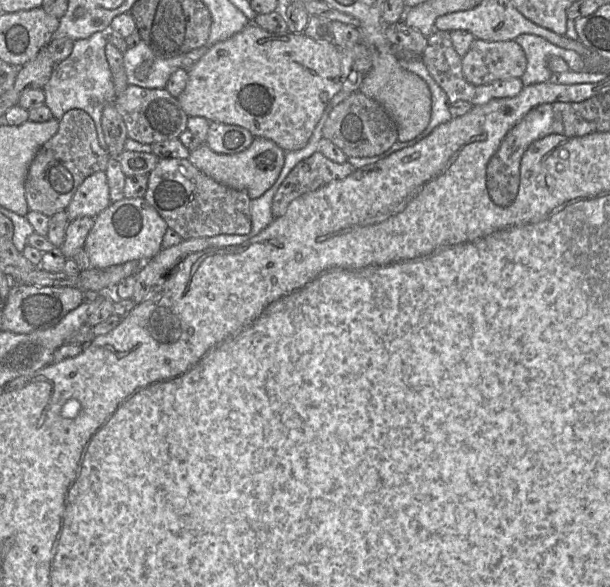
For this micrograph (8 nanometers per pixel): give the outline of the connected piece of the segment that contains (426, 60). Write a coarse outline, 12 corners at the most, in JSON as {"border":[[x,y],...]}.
{"border":[[434,31],[421,59],[450,104],[514,97],[521,78],[485,85],[463,76],[450,32]]}

